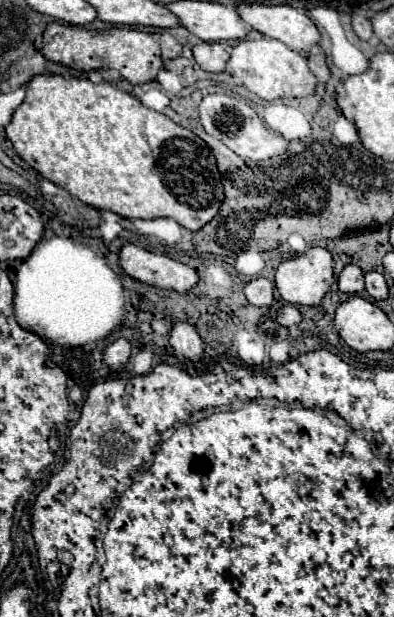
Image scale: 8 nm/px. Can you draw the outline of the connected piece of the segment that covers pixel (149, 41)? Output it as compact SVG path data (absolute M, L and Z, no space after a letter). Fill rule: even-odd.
M52 22L46 26L42 36L42 54L46 60L64 64L76 70L100 70L114 68L120 72L124 80L130 84L146 84L152 82L162 68L160 44L154 34L134 30L134 28L110 28L104 32L86 30L82 26L68 26ZM100 64L100 66L98 66Z

